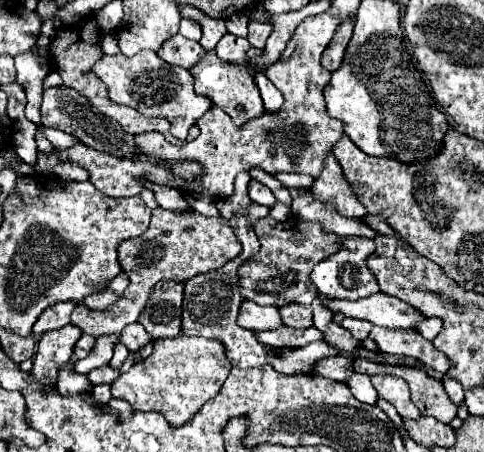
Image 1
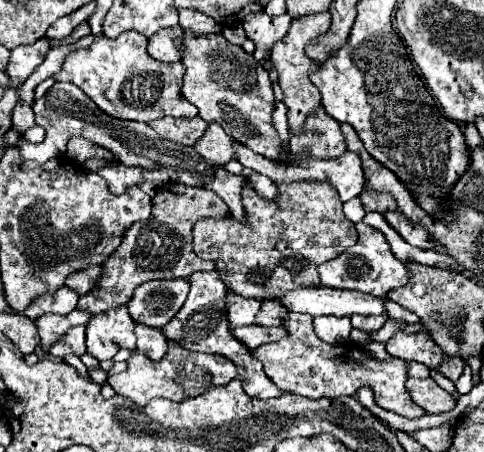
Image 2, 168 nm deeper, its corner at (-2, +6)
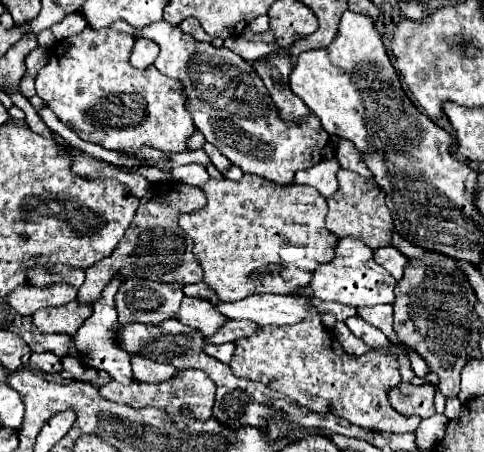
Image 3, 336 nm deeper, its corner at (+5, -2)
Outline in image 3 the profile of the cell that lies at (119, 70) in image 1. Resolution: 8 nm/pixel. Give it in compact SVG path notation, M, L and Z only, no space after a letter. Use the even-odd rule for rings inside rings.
M85 28L83 32L55 42L47 48L47 66L37 74L37 96L57 114L57 118L71 128L81 140L99 144L107 150L131 154L143 146L161 152L183 152L187 138L195 132L191 114L187 112L187 96L183 84L161 74L155 66L137 70L129 64L129 52L135 38L129 34L113 32L111 28Z

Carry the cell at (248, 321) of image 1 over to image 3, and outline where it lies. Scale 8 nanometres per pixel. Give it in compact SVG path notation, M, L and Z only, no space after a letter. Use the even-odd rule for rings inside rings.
M183 298L179 310L173 314L181 324L201 332L203 336L211 336L219 330L219 326L225 322L225 316L217 316L213 312L213 306L207 300L199 298Z

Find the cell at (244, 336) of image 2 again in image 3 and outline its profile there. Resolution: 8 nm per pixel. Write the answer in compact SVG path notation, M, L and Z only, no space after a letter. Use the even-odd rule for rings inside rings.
M225 342L225 344L205 344L203 352L223 364L229 364L231 356L233 356L233 342Z

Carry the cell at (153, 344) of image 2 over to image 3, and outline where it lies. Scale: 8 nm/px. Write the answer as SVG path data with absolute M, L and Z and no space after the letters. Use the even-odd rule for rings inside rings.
M133 356L131 366L133 366L135 380L147 382L147 384L159 384L159 382L171 380L177 374L177 368L173 368L171 364L159 364L153 360L145 360L141 356Z

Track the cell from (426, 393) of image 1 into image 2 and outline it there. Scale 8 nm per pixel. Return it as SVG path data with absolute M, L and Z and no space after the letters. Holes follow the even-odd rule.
M408 378L406 386L412 400L422 406L428 414L440 414L456 406L456 400L446 390L442 390L434 378Z

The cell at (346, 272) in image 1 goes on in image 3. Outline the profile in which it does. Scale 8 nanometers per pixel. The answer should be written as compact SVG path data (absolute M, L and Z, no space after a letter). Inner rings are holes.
M345 238L337 242L335 256L329 264L323 264L313 272L311 288L315 298L325 300L325 302L339 302L347 306L375 306L375 304L393 304L395 278L381 268L373 260L373 250L359 240Z

